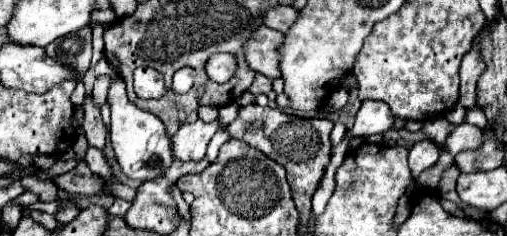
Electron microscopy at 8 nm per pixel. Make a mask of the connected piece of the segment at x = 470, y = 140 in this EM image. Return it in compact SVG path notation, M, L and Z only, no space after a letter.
M470 124L456 126L452 136L448 138L450 150L474 150L482 144L482 130Z

